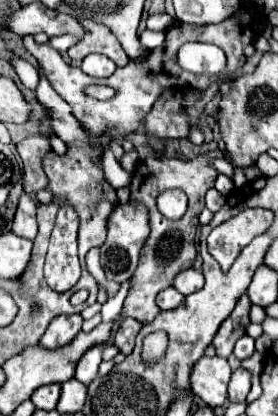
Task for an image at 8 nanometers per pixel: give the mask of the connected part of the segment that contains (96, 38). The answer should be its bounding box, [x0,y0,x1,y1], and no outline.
[68,19,128,67]

